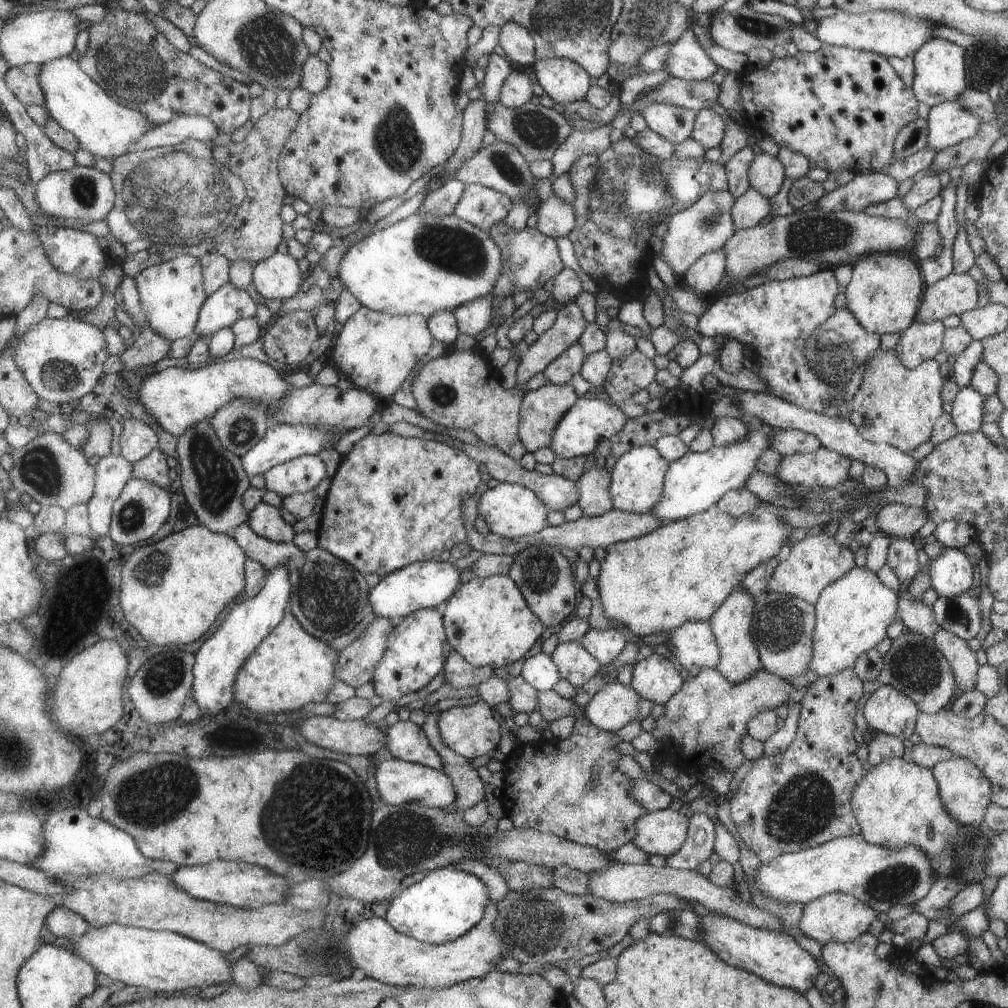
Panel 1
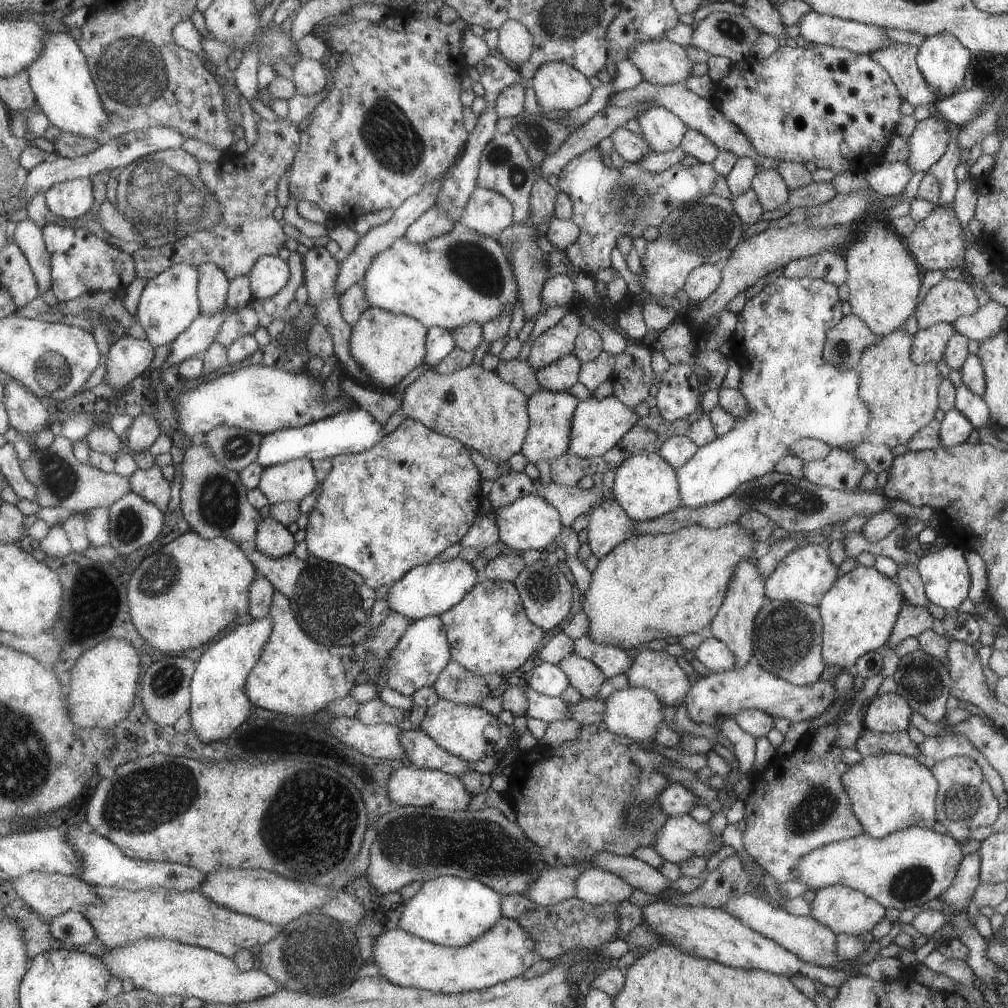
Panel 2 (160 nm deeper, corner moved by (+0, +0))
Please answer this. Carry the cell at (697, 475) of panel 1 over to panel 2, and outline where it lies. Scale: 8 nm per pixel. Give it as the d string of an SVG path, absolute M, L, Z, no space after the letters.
M782 275L764 285L757 294L745 301L741 311L736 313L736 325L731 334L730 343L733 348L733 354L739 354L739 356L743 354L743 358L745 358L739 364L740 380L738 389L745 397L748 413L745 416L735 418L733 426L724 435L716 436L711 442L700 446L696 450L696 453L683 466L675 469L681 506L697 508L717 502L729 496L739 484L769 474L769 472L774 470L778 460L791 452L791 444L795 444L799 439L817 439L832 449L846 449L846 447L854 447L859 443L867 442L864 433L867 432L867 426L870 422L870 412L868 411L867 404L859 396L859 376L856 369L850 369L849 367L842 369L839 365L826 363L822 356L827 332L829 332L830 328L834 327L834 324L838 323L839 319L841 319L841 304L839 304L839 298L837 298L837 287L821 279L786 277Z

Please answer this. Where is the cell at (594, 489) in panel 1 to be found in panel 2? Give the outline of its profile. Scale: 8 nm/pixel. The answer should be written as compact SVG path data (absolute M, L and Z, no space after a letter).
M615 500L595 505L587 514L587 544L593 556L600 559L619 543L633 537L634 521Z

